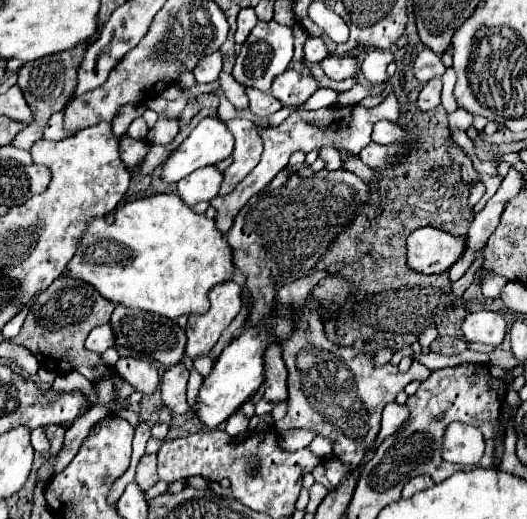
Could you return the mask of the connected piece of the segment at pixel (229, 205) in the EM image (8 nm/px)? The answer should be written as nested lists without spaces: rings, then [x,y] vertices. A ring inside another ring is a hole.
[[[389,94],[387,100],[383,104],[379,104],[377,108],[361,108],[361,106],[347,106],[347,108],[321,108],[321,110],[313,110],[313,112],[303,112],[303,110],[297,110],[293,112],[285,122],[281,122],[279,126],[275,128],[269,128],[269,130],[263,130],[261,132],[261,138],[263,138],[263,144],[265,144],[265,150],[263,150],[263,156],[261,156],[261,162],[253,168],[251,176],[247,176],[247,180],[243,180],[243,184],[239,184],[239,188],[235,188],[235,192],[227,194],[227,196],[215,196],[211,200],[211,206],[217,210],[217,216],[215,216],[215,224],[219,228],[221,234],[227,234],[231,230],[231,224],[233,224],[233,218],[239,214],[239,210],[249,202],[249,198],[253,194],[257,194],[259,190],[263,190],[271,180],[273,176],[283,170],[289,162],[289,156],[295,152],[295,150],[303,150],[303,152],[311,152],[311,150],[319,150],[323,146],[343,146],[347,152],[351,154],[359,154],[361,148],[365,148],[369,142],[371,142],[371,130],[373,130],[373,124],[379,122],[379,120],[391,120],[391,122],[397,122],[399,120],[399,104],[397,104],[397,98],[395,94]],[[327,114],[345,114],[341,120],[335,120],[327,126]]]

